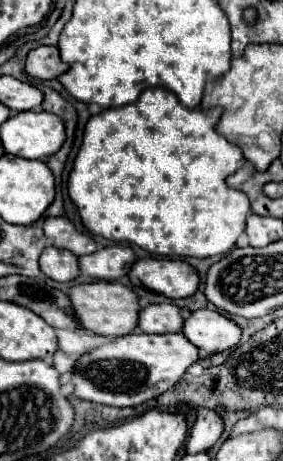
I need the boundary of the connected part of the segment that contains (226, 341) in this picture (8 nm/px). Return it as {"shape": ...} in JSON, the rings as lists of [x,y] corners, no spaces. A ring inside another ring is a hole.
{"shape":[[[211,309],[191,313],[185,319],[181,333],[207,355],[227,351],[241,339],[241,329],[231,319]]]}

